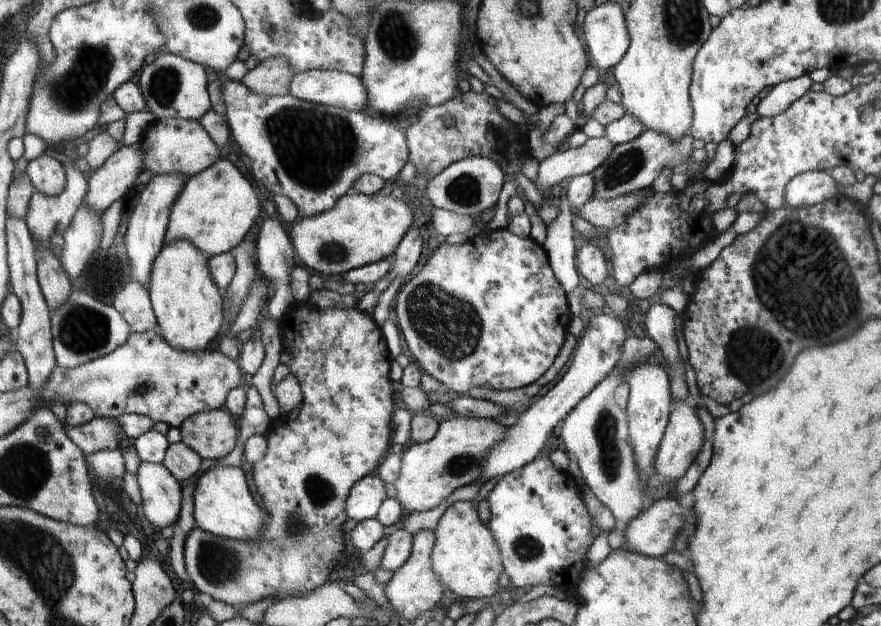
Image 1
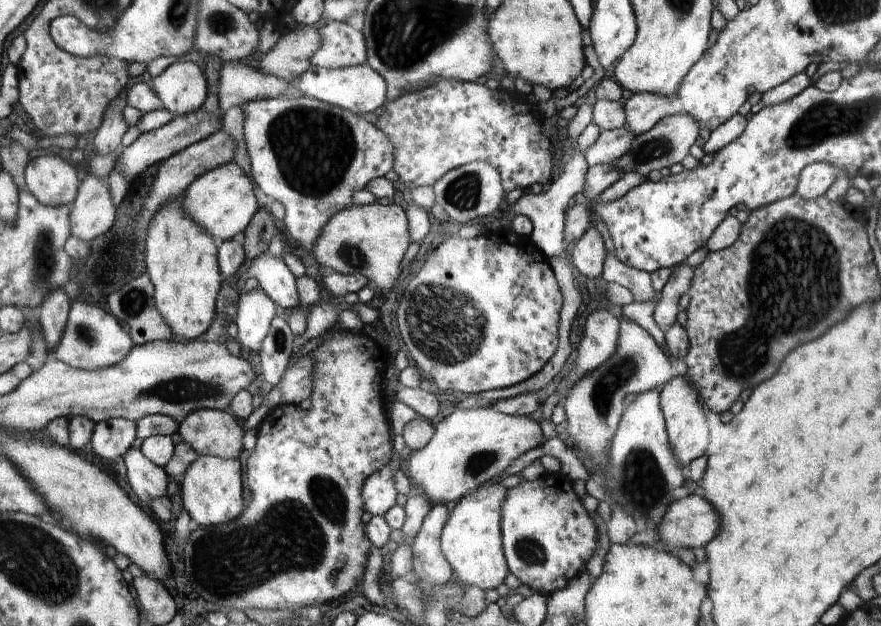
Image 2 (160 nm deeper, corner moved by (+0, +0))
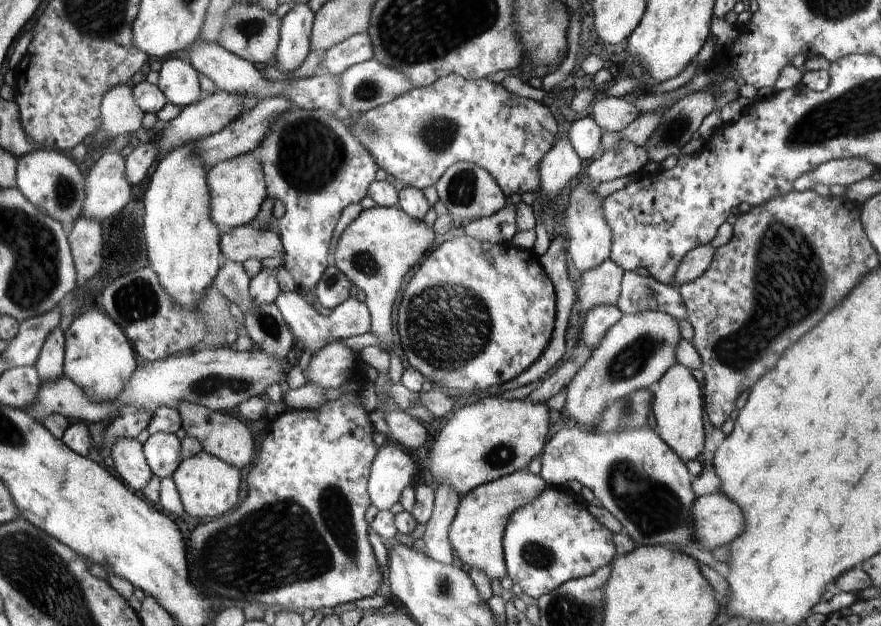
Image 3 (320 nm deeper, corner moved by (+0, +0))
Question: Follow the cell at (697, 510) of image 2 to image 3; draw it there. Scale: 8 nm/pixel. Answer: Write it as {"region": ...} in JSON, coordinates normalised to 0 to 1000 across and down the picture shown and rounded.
{"region":[[[820,786],[790,794],[787,819],[797,879],[808,880],[815,872],[829,871],[847,843],[842,813]]]}

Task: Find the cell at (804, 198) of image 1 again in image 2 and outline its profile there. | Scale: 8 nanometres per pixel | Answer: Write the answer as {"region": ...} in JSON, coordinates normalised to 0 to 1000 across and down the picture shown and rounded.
{"region":[[[925,259],[915,264],[905,291],[905,308],[910,316],[922,319],[933,313],[944,292],[956,280],[965,283],[957,268],[944,260]]]}

